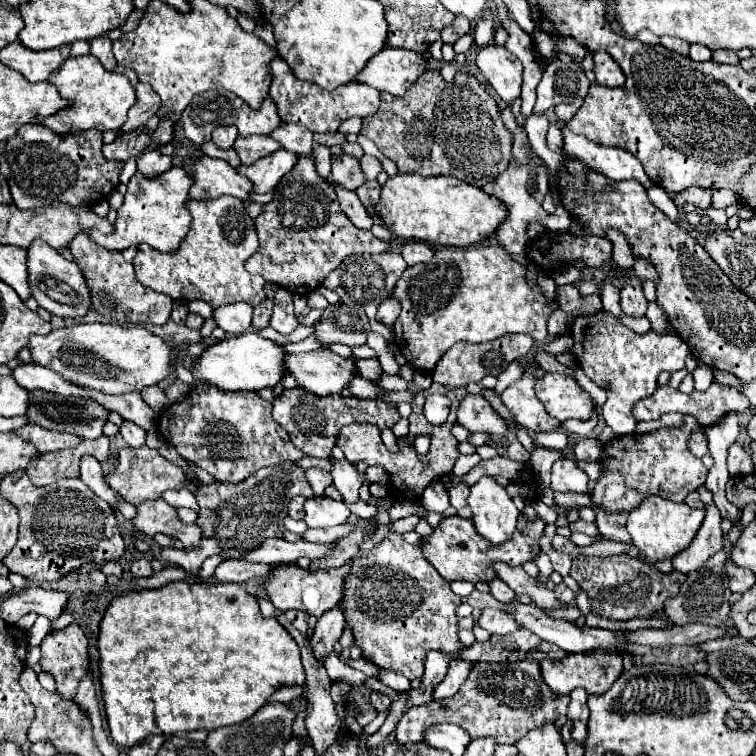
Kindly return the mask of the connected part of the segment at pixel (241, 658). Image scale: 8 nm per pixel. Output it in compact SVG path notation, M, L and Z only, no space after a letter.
M178 582L178 584L166 584L154 592L130 592L124 596L118 596L108 606L102 622L100 622L100 636L98 636L98 650L100 650L100 682L102 682L102 696L108 716L108 726L112 740L118 746L132 748L140 744L150 734L160 736L174 736L180 732L192 732L192 730L214 730L220 726L230 726L244 722L246 718L254 716L268 698L280 688L280 686L302 686L304 684L304 668L300 662L300 650L294 642L294 638L288 634L288 630L276 620L276 618L264 618L260 614L258 600L248 594L242 584L226 584L226 582Z

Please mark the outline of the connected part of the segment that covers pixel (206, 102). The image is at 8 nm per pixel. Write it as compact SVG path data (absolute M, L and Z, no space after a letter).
M204 92L202 96L194 96L194 100L184 108L182 112L182 128L184 128L184 136L192 142L192 144L202 144L202 142L208 142L210 140L210 134L214 132L214 128L218 126L224 126L224 124L234 124L240 132L240 136L252 136L252 134L258 134L258 136L268 136L272 134L280 124L280 116L276 112L276 104L272 98L266 98L262 102L262 108L258 112L254 112L244 100L238 100L238 96L234 96L232 92Z

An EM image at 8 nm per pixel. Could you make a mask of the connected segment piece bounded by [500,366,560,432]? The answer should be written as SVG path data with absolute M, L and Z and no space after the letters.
M534 366L530 374L524 372L522 378L508 386L500 396L504 406L514 414L516 422L530 432L552 432L560 426L560 422L544 410L544 404L534 392L534 384L542 376L544 370L540 366Z

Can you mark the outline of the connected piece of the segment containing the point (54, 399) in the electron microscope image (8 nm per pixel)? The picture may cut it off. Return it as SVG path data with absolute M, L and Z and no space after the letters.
M30 392L30 412L26 414L32 424L38 424L56 432L70 432L82 438L98 438L106 422L106 408L100 406L100 420L84 416L82 406L74 406L72 400L52 392Z

